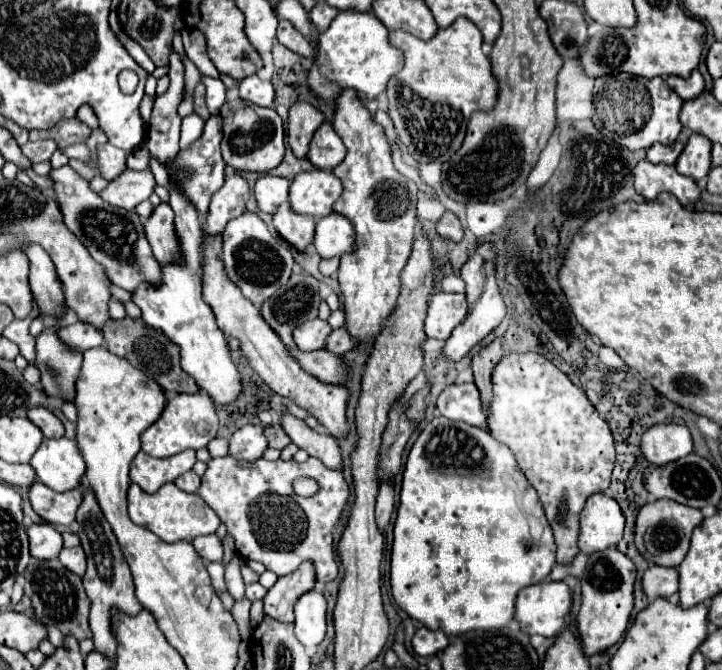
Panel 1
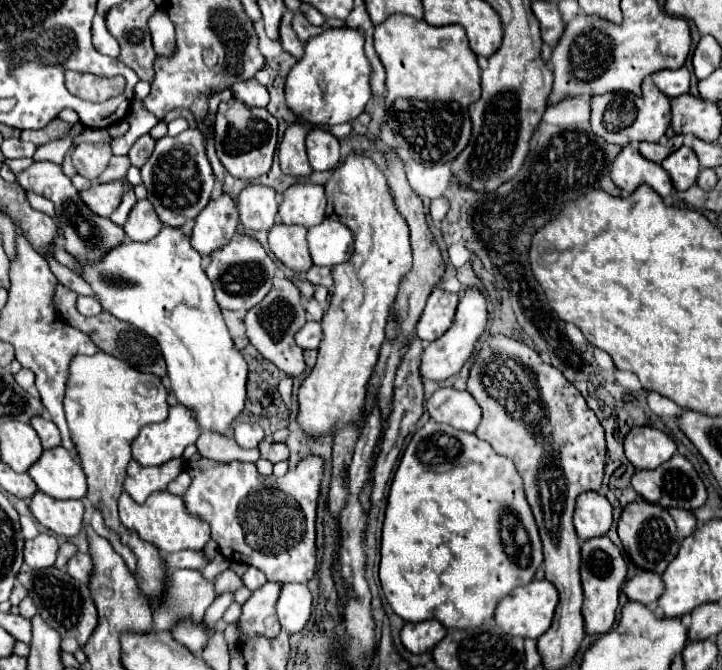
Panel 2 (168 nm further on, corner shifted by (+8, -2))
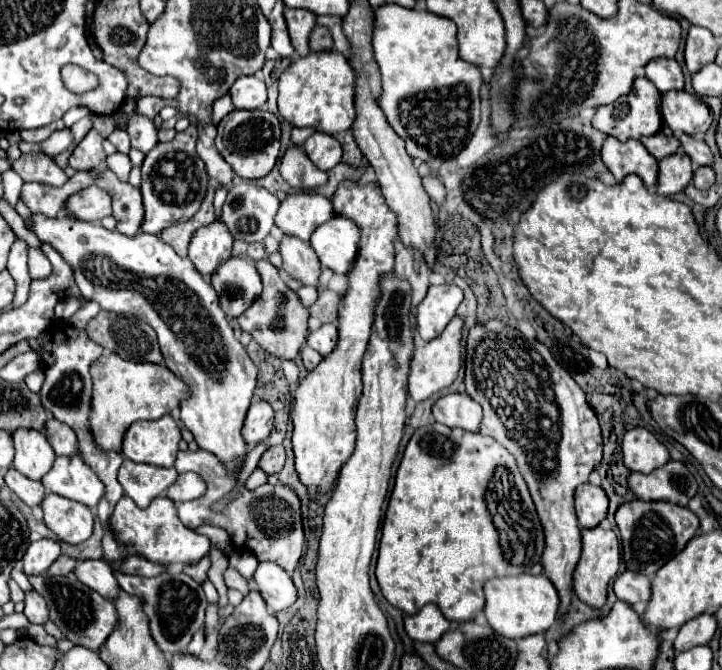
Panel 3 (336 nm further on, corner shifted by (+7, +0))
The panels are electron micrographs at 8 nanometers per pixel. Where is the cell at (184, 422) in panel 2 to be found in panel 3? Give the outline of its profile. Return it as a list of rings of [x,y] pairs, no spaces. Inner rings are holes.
[[[171,416],[153,422],[133,422],[123,436],[121,454],[131,462],[171,468],[179,440],[181,432]]]

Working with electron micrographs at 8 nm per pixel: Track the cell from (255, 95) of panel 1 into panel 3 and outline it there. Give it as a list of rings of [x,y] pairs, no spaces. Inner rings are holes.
[[[241,76],[229,90],[237,110],[257,110],[267,102],[265,84],[257,76]]]

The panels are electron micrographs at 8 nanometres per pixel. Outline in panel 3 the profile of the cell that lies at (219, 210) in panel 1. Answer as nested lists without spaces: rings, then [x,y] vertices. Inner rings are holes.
[[[217,220],[211,226],[205,226],[193,234],[189,260],[201,276],[211,276],[219,268],[219,264],[223,264],[231,256],[231,246],[233,236]]]

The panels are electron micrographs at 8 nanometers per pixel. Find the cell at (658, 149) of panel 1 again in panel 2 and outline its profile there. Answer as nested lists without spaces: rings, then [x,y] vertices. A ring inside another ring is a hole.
[[[640,142],[640,154],[650,160],[650,162],[656,162],[660,164],[668,154],[672,152],[672,146],[670,144],[660,144],[660,142]]]

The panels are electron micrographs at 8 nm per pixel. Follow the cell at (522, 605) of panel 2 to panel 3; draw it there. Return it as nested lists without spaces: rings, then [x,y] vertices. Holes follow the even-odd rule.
[[[523,572],[523,574],[507,576],[507,578],[491,578],[483,584],[483,590],[485,590],[487,622],[495,634],[501,634],[505,638],[517,640],[529,634],[545,632],[557,618],[559,594],[553,582],[545,574],[533,576]]]

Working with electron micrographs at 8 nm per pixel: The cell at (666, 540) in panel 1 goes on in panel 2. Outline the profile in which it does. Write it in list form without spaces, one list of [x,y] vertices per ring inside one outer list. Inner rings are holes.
[[[636,500],[628,504],[618,520],[618,536],[632,562],[642,570],[650,570],[658,574],[666,570],[670,560],[676,556],[680,542],[686,536],[690,536],[694,530],[696,530],[696,516],[690,510],[662,508],[646,500]]]

